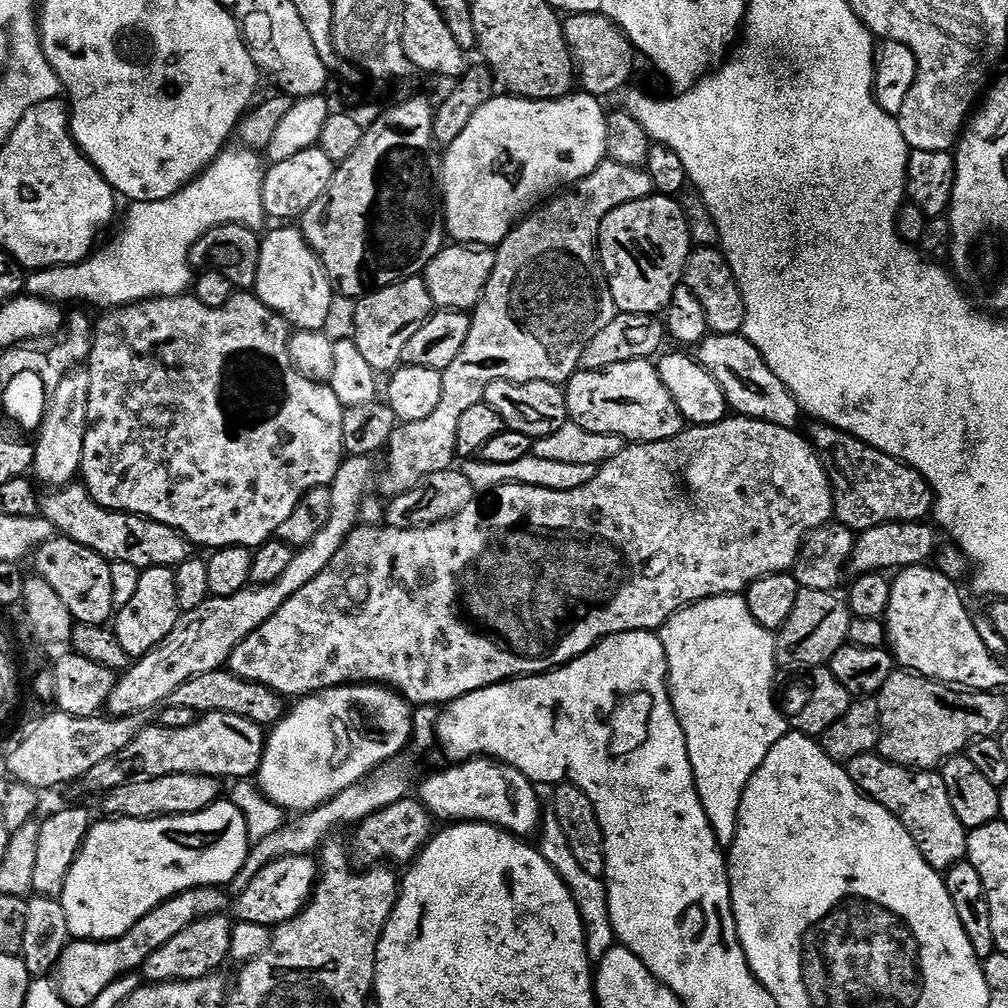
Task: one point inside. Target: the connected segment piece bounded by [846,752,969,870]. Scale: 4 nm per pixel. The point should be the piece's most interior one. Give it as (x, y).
(919, 800)

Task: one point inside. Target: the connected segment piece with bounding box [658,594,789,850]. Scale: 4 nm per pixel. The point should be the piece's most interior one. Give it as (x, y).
(721, 664)

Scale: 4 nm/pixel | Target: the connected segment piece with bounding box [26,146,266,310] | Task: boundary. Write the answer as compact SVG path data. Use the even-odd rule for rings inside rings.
M225 147L216 161L178 194L158 202L133 203L129 207L132 209L129 210L128 217L124 220L124 233L121 234L120 241L110 245L104 256L93 254L79 264L33 271L26 280L27 291L41 300L50 300L57 306L65 306L64 304L71 300L77 300L80 304L93 304L100 308L99 310L124 308L127 304L139 304L144 300L158 300L164 296L187 293L194 280L194 269L190 263L192 248L210 229L223 224L241 224L244 228L260 230L265 227L263 224L266 224L262 206L265 161L251 148L232 147Z

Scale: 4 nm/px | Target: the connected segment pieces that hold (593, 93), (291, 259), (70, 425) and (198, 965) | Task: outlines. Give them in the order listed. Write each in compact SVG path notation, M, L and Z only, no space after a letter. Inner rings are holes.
M590 12L569 15L563 21L563 26L579 87L584 87L583 91L592 98L612 96L616 91L619 93L632 76L634 57L632 44L624 37L624 33L605 16L594 16Z
M276 226L273 228L276 228L273 232L265 231L260 241L254 295L263 304L270 306L270 310L277 312L293 329L301 332L324 332L327 329L328 319L332 316L332 299L334 299L332 284L328 280L326 270L322 266L318 254L314 254L314 250L309 248L299 227Z
M83 367L72 369L62 378L58 390L47 397L47 408L44 420L41 422L34 439L35 456L32 462L35 479L41 485L49 484L49 489L55 490L73 483L80 476L82 450L86 442L86 434L90 427L88 423L88 395L90 394L90 378Z
M227 915L207 916L182 930L162 946L162 950L154 950L150 958L146 958L142 969L145 981L153 984L165 984L171 980L197 980L203 976L213 975L223 960L229 959L231 950L231 934L233 921Z

